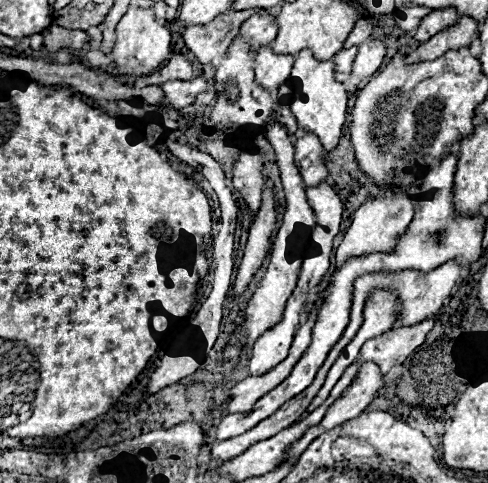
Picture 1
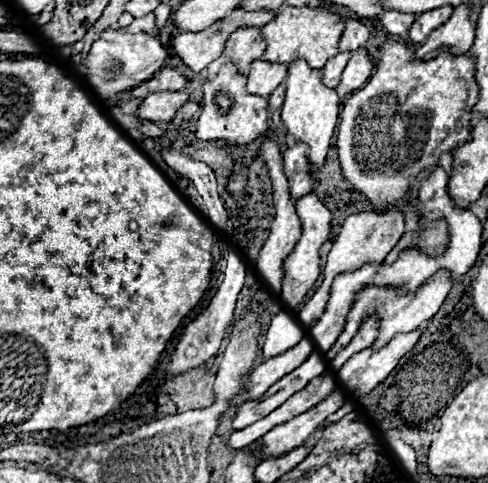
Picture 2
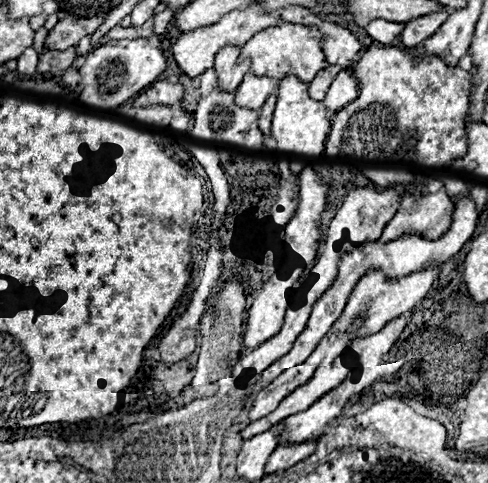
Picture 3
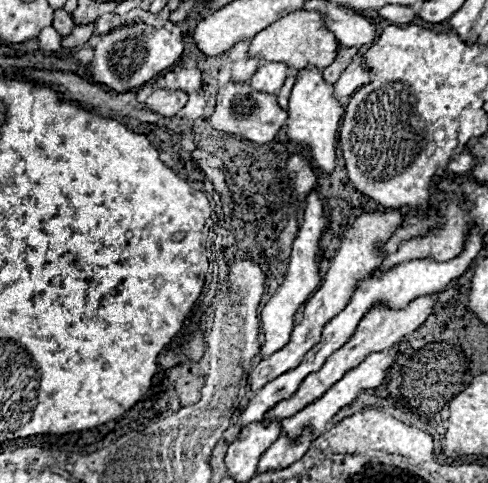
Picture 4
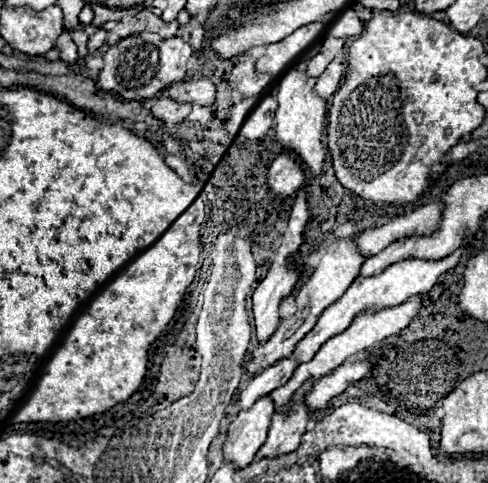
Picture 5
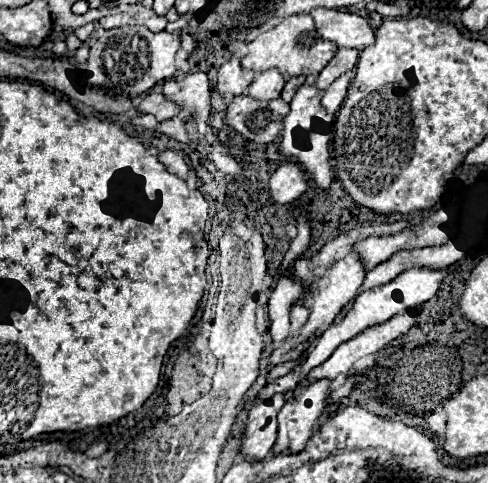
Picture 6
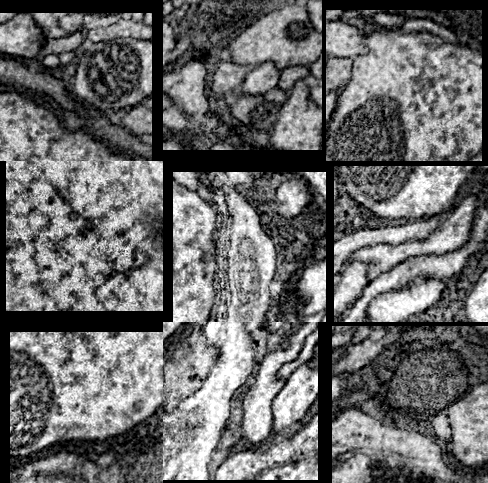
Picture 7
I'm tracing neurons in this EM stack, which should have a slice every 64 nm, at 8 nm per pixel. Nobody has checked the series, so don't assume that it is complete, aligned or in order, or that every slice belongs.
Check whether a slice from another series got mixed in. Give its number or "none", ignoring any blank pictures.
none

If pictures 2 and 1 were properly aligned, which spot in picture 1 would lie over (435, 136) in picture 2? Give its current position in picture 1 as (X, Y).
(444, 128)

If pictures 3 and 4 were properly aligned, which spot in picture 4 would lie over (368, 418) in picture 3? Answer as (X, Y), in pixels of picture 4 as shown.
(353, 428)

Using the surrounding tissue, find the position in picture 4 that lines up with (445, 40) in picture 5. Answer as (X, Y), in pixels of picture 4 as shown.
(454, 46)

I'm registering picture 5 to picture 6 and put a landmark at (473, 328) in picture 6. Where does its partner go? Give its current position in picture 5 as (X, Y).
(468, 324)

